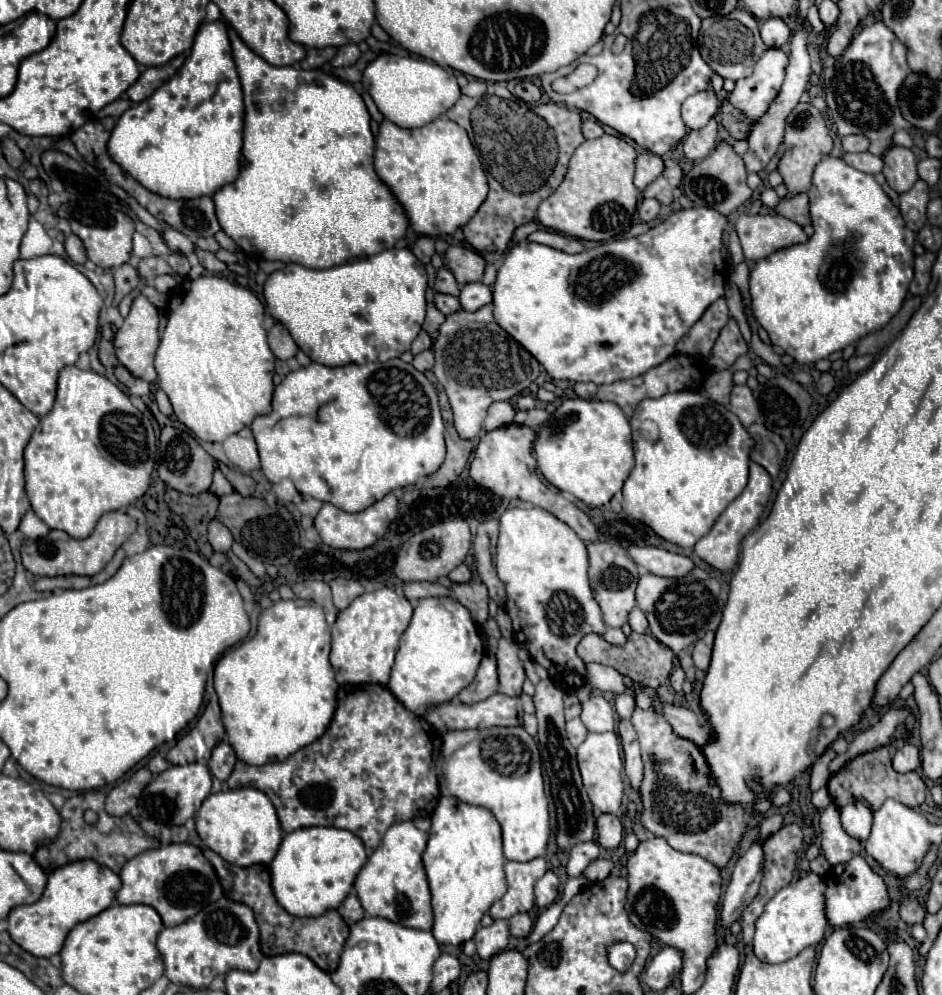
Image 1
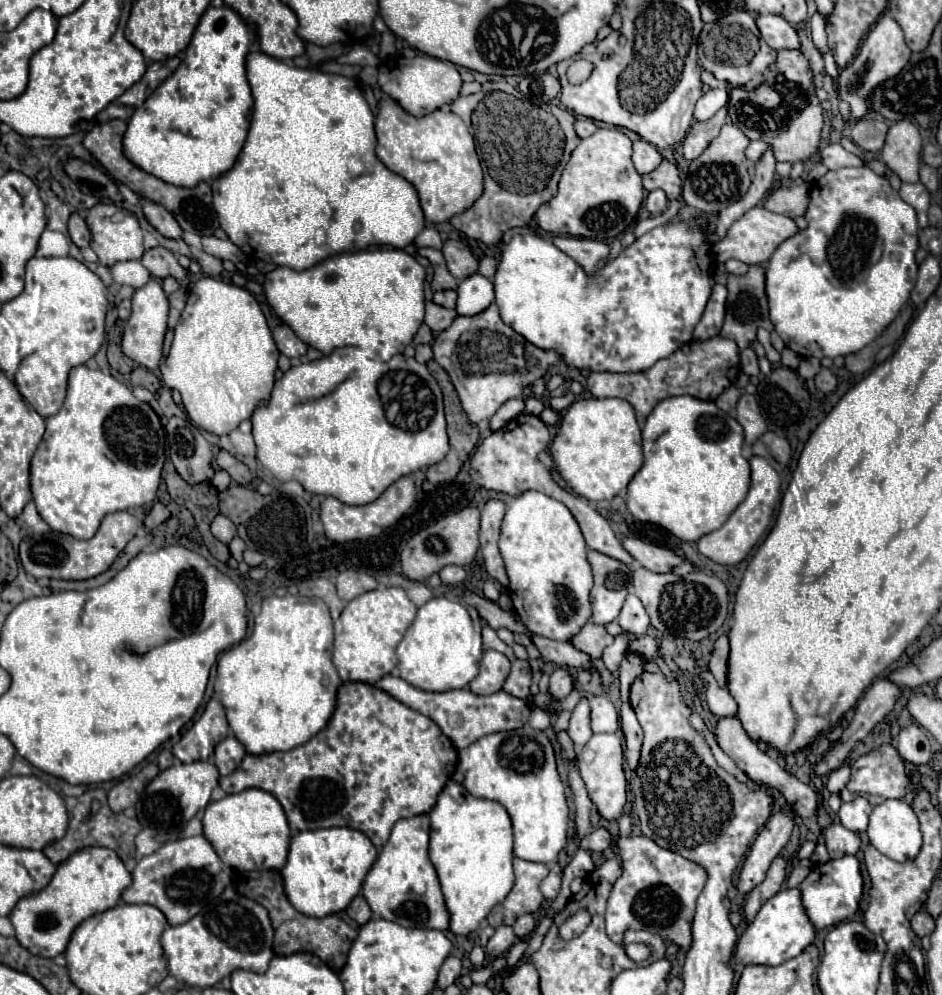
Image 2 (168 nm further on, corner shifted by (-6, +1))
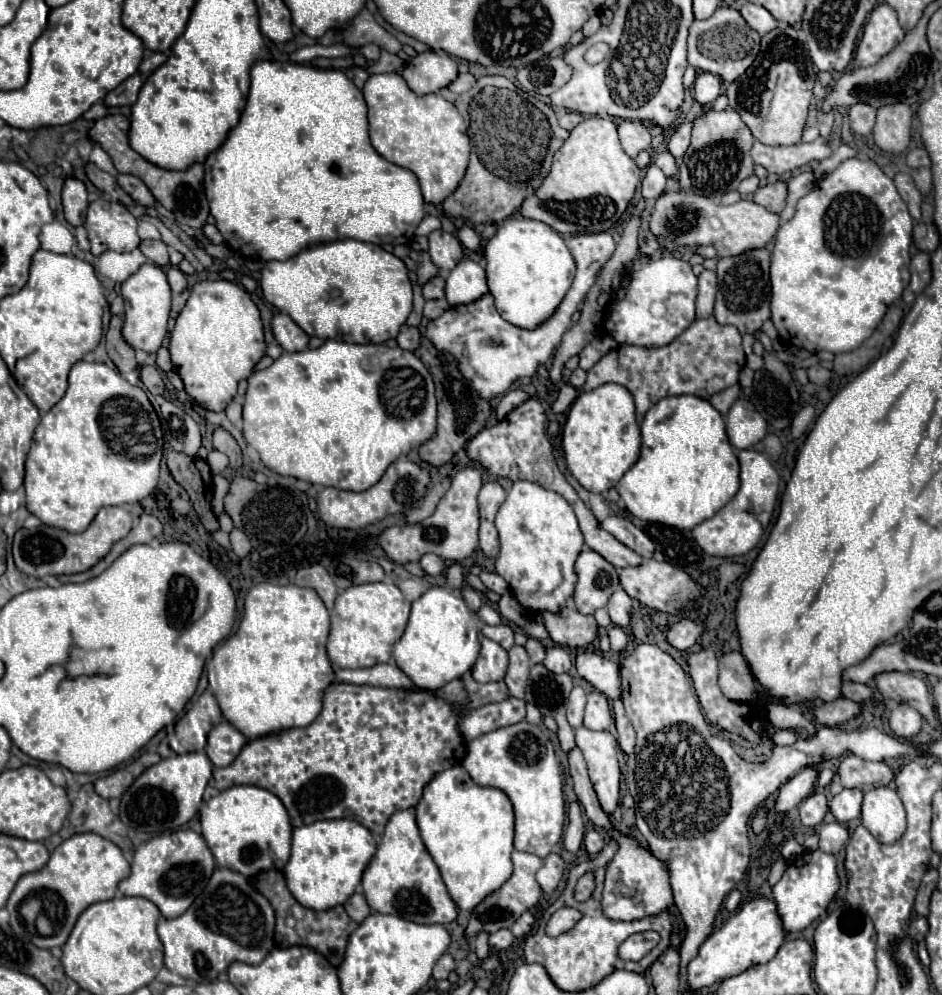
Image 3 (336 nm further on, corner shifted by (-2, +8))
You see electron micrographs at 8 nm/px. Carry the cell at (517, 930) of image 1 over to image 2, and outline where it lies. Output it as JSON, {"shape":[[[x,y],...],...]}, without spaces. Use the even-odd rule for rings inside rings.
{"shape":[[[524,914],[524,916],[520,916],[516,920],[516,924],[512,928],[514,928],[514,934],[518,938],[528,938],[534,932],[534,928],[536,928],[536,920],[534,920],[532,914]]]}

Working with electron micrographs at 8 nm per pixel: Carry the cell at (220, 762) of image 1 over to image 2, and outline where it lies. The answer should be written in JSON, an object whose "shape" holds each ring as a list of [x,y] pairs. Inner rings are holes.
{"shape":[[[234,736],[224,738],[214,750],[214,764],[220,772],[220,776],[234,772],[238,768],[238,762],[242,762],[244,754],[246,754],[244,746]]]}

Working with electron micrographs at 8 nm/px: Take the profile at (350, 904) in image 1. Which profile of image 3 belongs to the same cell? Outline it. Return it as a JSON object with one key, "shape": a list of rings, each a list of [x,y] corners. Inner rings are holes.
{"shape":[[[354,893],[354,895],[344,903],[344,909],[346,909],[346,913],[348,913],[356,923],[360,923],[362,919],[366,919],[366,917],[370,915],[370,907],[368,907],[368,903],[366,903],[366,899],[364,899],[362,893]]]}

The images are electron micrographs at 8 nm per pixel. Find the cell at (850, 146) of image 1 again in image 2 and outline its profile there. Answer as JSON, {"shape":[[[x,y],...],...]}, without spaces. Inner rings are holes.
{"shape":[[[868,116],[868,118],[858,120],[852,126],[850,138],[862,150],[876,154],[876,152],[882,150],[882,142],[886,140],[886,130],[888,130],[888,124],[884,120],[878,120],[878,118],[870,118]]]}

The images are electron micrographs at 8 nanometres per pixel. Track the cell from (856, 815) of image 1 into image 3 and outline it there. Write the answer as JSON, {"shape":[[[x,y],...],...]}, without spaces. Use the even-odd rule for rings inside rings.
{"shape":[[[844,789],[830,801],[832,815],[840,821],[854,821],[860,819],[860,805],[862,805],[862,791],[860,789]]]}

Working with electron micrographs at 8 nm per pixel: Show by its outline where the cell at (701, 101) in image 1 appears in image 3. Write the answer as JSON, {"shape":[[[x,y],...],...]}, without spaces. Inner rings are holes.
{"shape":[[[700,73],[694,83],[694,99],[702,107],[710,107],[714,99],[722,93],[722,79],[712,73]]]}

